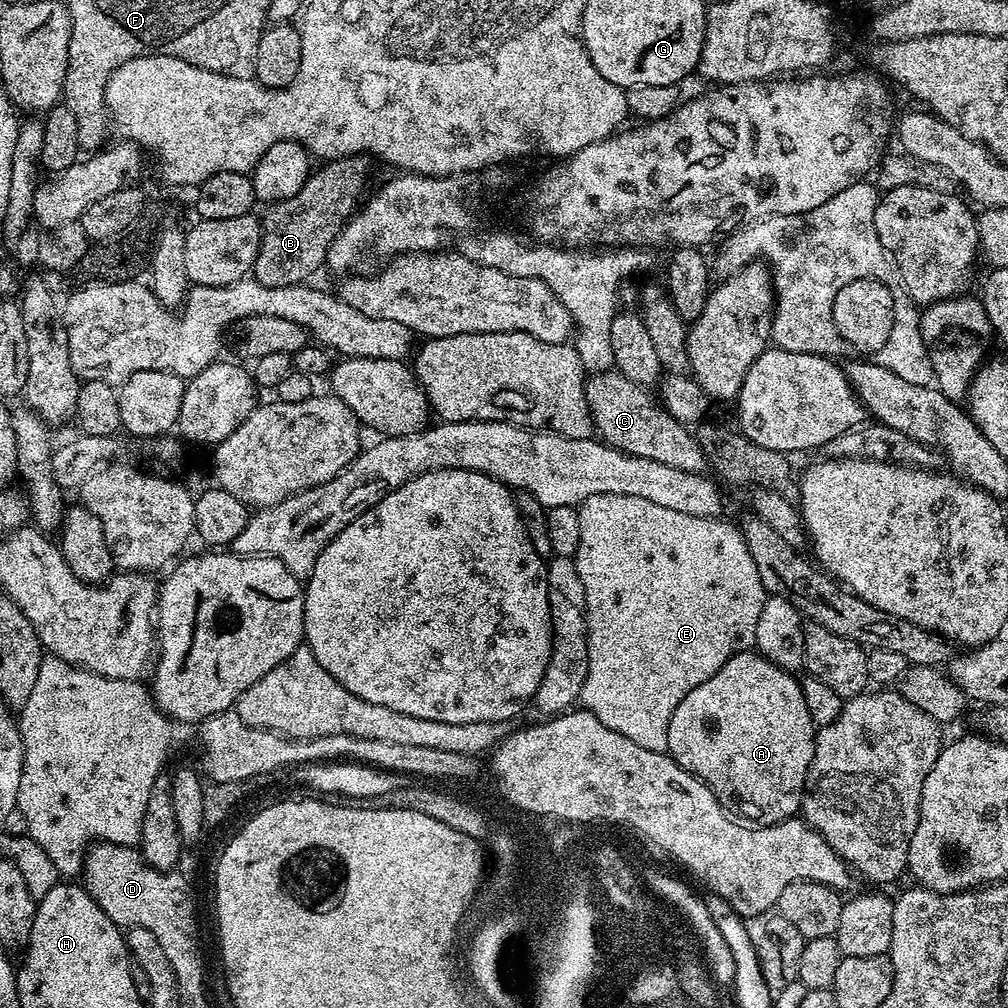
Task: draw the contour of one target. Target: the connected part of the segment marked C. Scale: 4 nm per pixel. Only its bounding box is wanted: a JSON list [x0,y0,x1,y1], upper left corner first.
[584,370,706,473]

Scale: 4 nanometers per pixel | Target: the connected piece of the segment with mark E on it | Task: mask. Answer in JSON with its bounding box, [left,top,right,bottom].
[574,494,766,752]

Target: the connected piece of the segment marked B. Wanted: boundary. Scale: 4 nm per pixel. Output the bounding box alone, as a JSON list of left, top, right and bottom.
[251,155,372,286]

